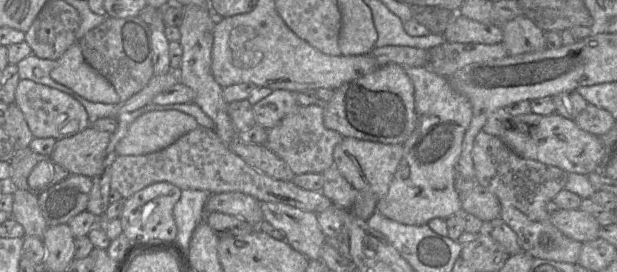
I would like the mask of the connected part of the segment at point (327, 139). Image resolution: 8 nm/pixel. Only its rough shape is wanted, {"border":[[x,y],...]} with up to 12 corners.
{"border":[[325,106],[297,107],[268,130],[265,146],[295,175],[334,165],[344,137]]}

